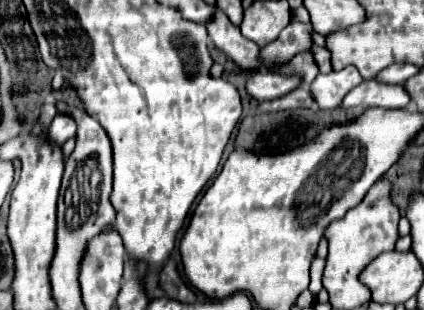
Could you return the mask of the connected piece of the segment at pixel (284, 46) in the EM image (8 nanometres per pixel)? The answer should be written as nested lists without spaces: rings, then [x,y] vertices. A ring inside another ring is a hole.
[[[292,20],[282,30],[278,40],[274,40],[270,46],[264,46],[260,50],[262,62],[288,62],[296,54],[306,52],[314,44],[312,42],[312,34],[314,34],[312,26],[298,24],[298,20]]]

